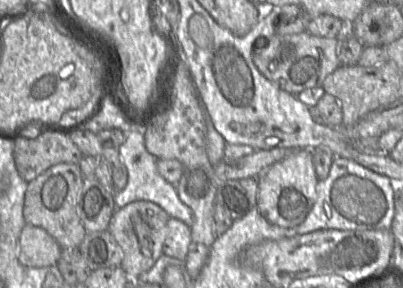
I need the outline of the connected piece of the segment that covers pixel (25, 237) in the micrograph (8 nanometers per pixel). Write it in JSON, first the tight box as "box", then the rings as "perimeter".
{"box":[19,224,62,268],"perimeter":[[[28,224],[20,233],[19,247],[20,264],[33,268],[56,266],[62,249],[43,228]]]}

